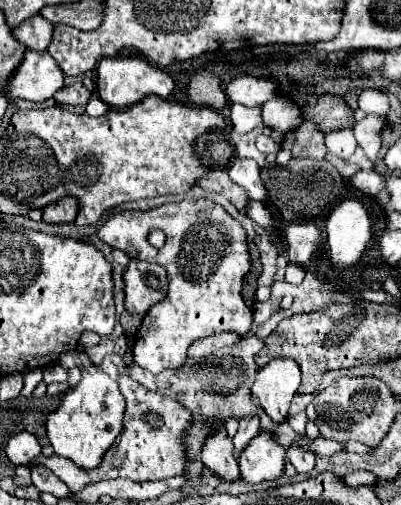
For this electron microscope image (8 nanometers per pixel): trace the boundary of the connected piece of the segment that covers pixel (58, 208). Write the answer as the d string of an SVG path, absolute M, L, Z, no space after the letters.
M64 196L48 206L44 206L42 210L42 220L46 224L68 224L68 222L74 222L78 214L78 202L76 198L70 198L70 196Z

